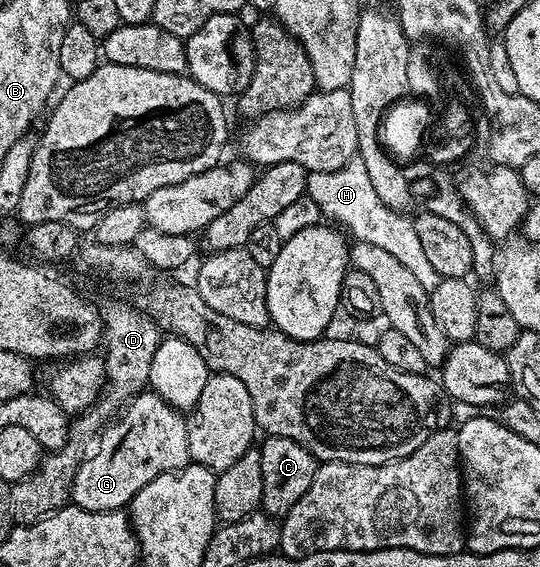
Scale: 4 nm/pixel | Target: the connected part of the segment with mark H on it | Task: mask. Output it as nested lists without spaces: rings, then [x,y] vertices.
[[[355,155],[338,170],[309,172],[306,192],[316,202],[325,218],[339,223],[357,242],[376,245],[386,250],[412,272],[426,291],[432,292],[438,287],[441,275],[429,263],[420,241],[417,240],[413,218],[384,205],[369,180],[368,169],[362,158]]]

